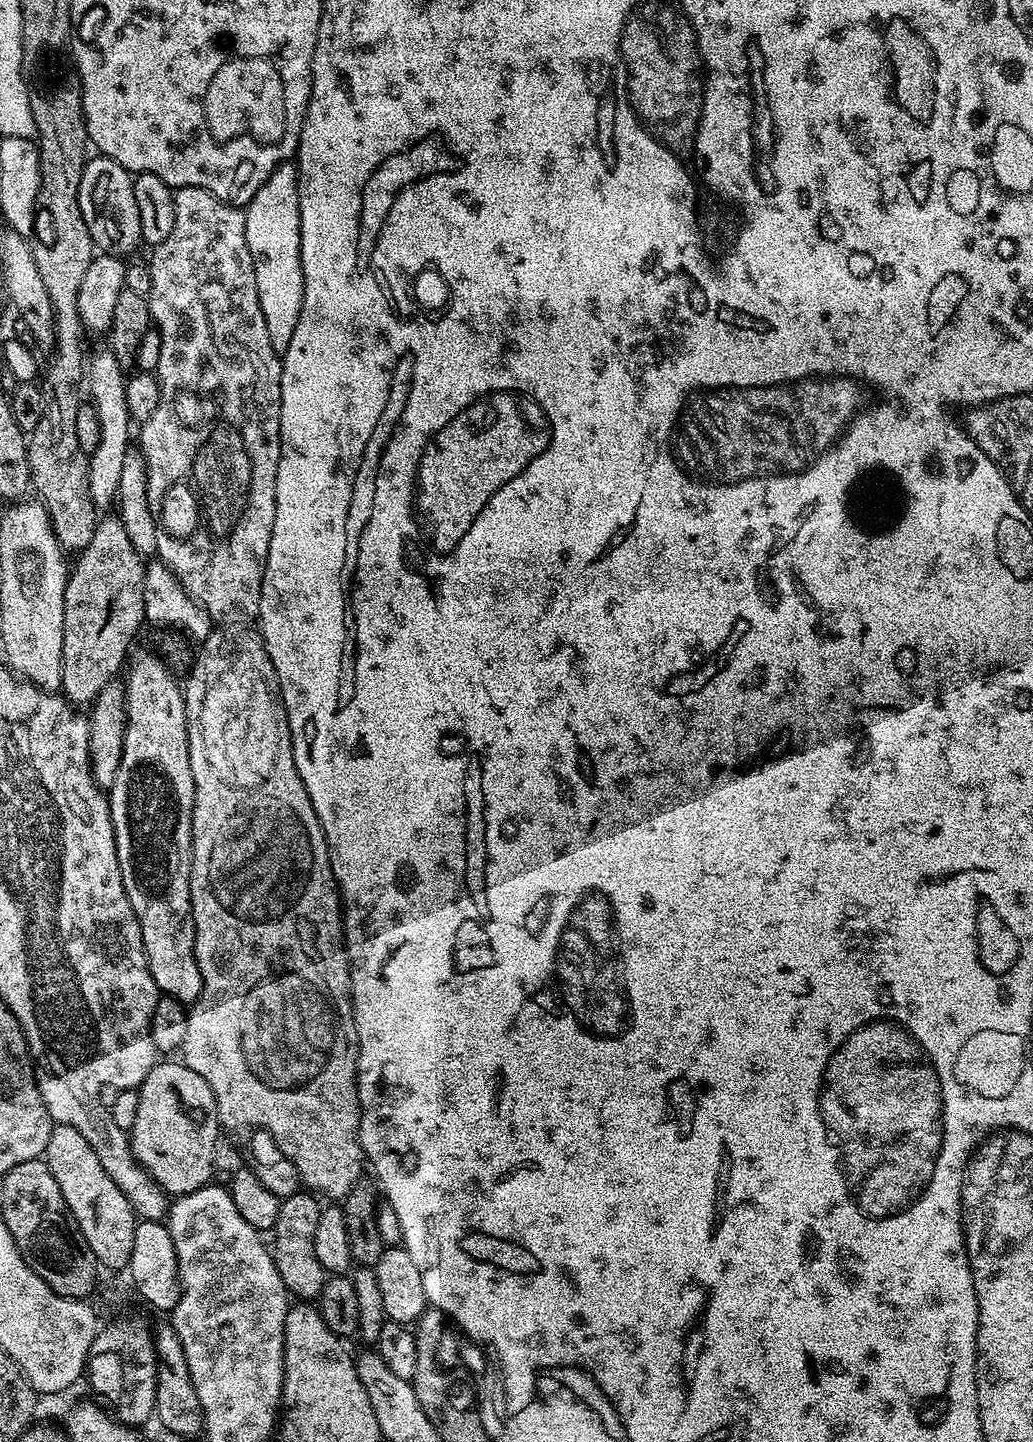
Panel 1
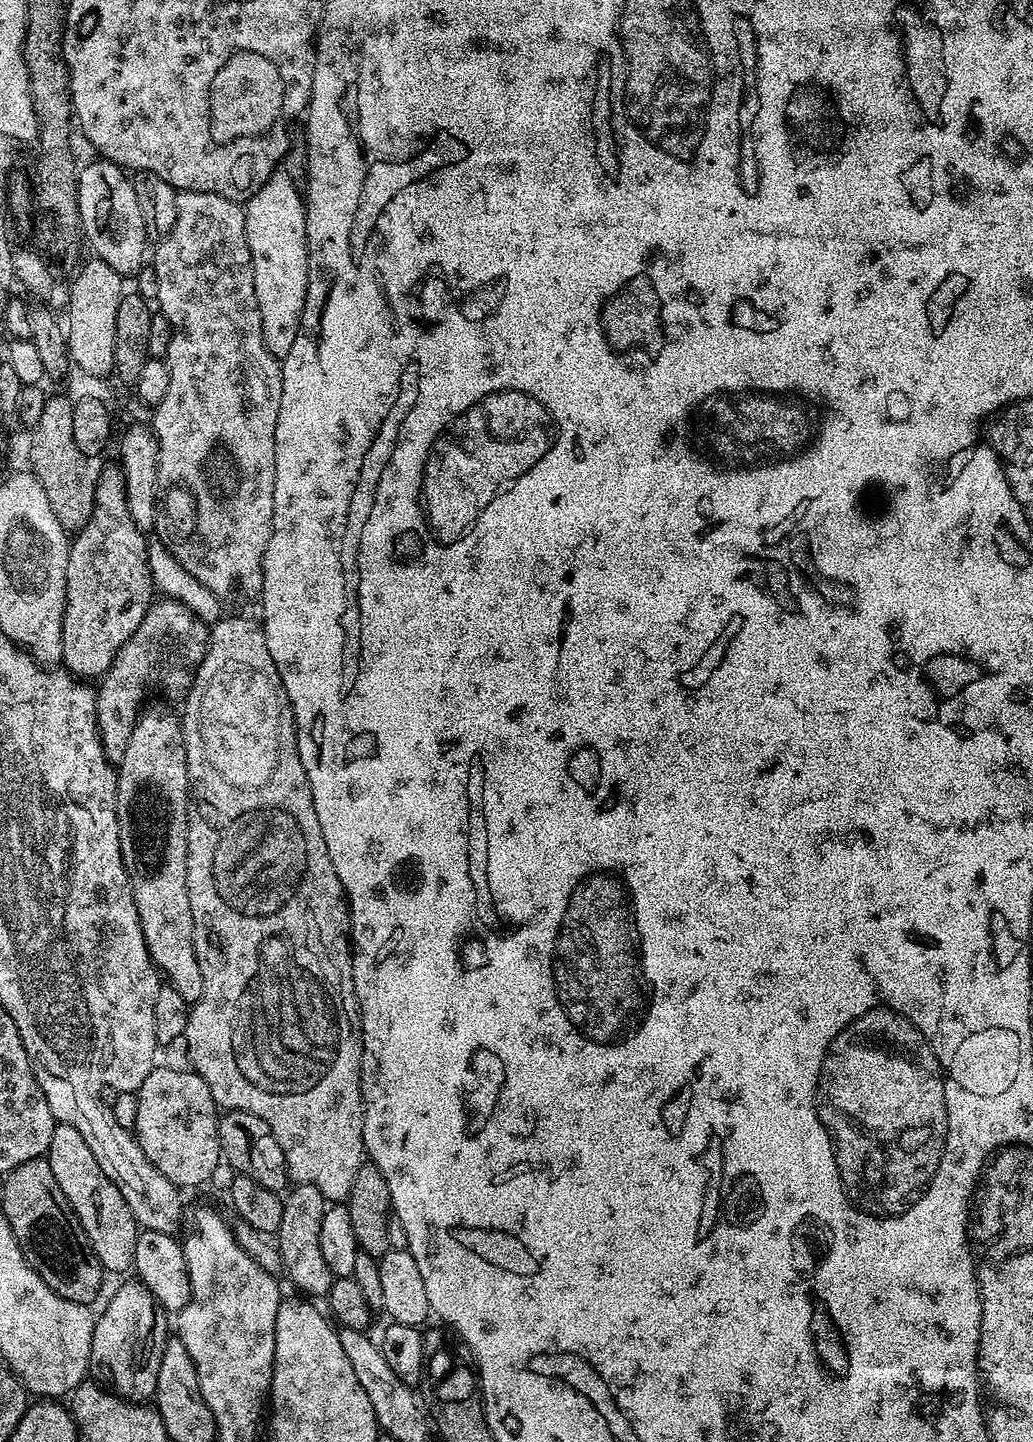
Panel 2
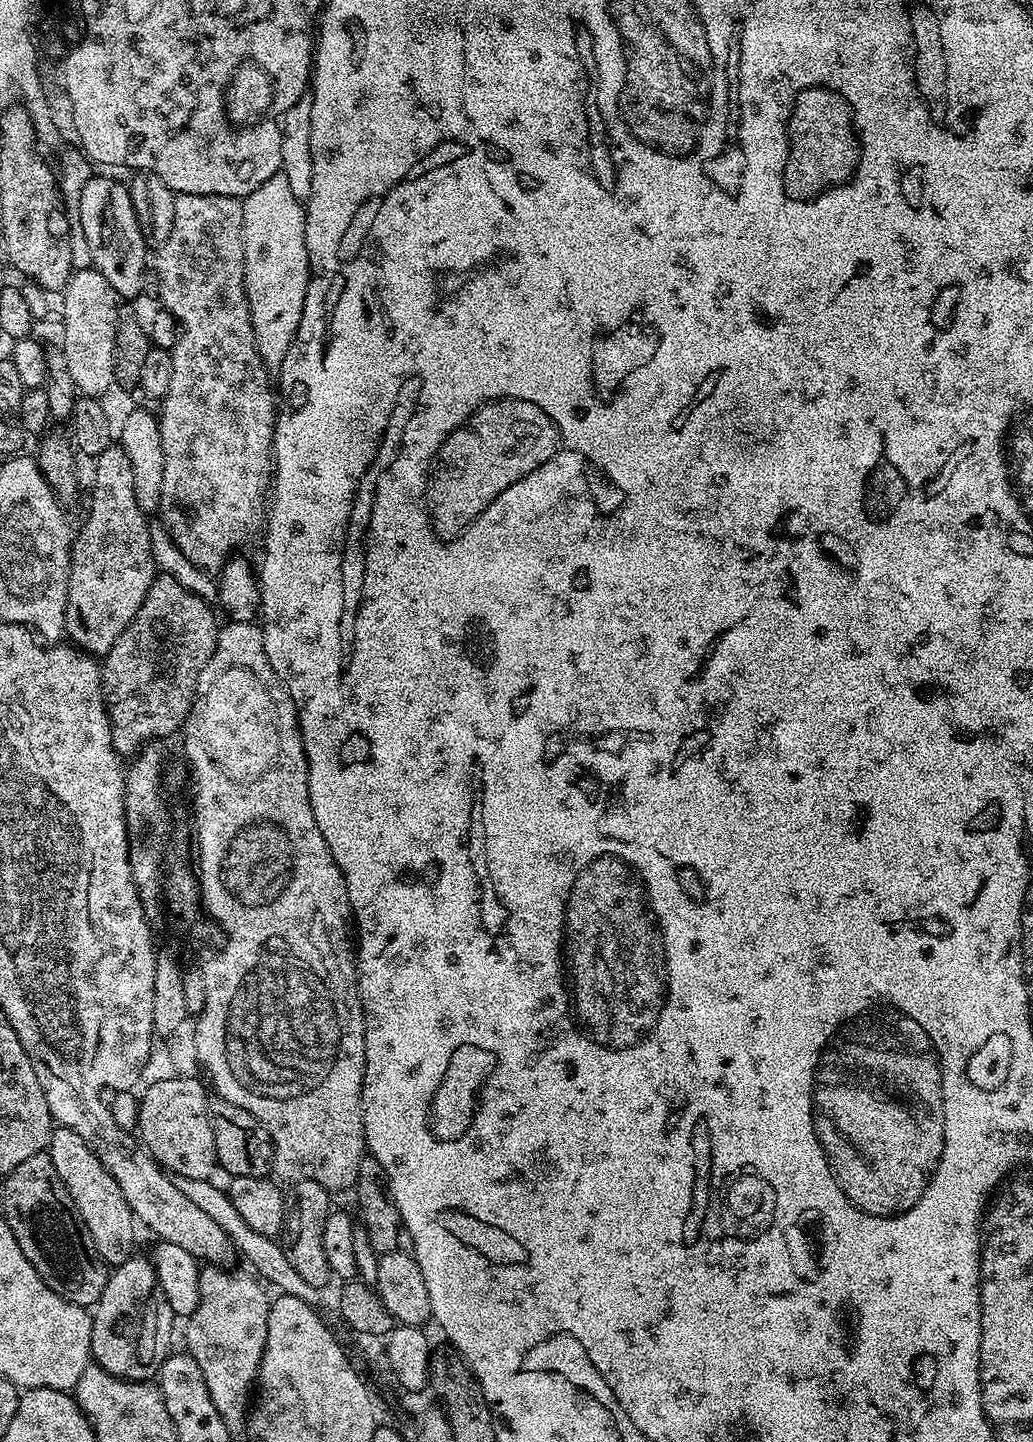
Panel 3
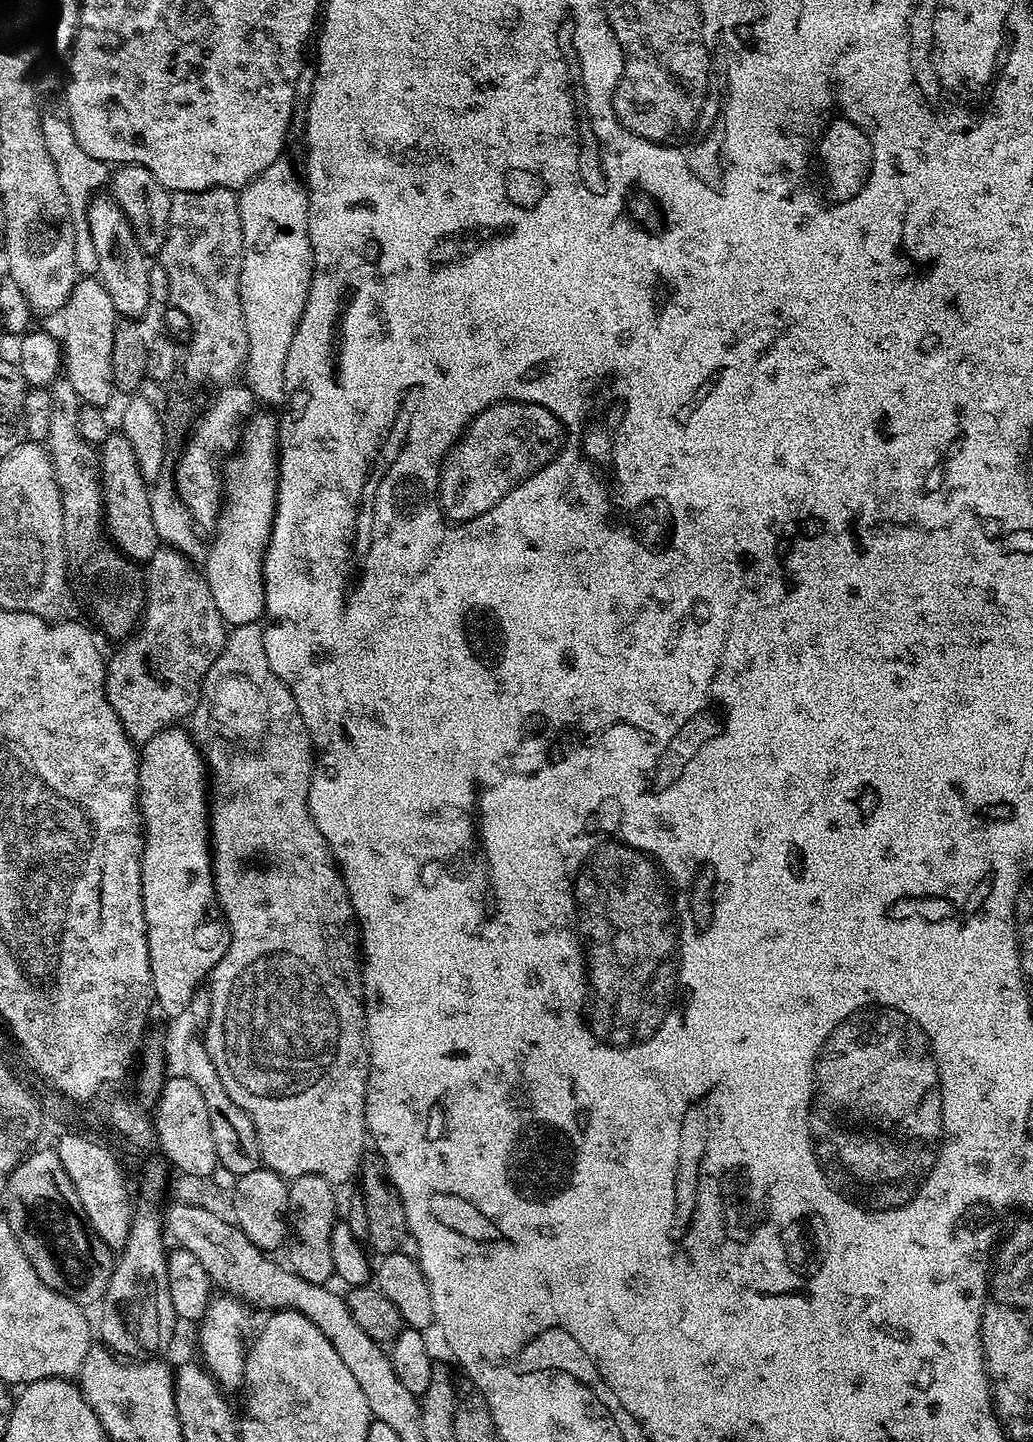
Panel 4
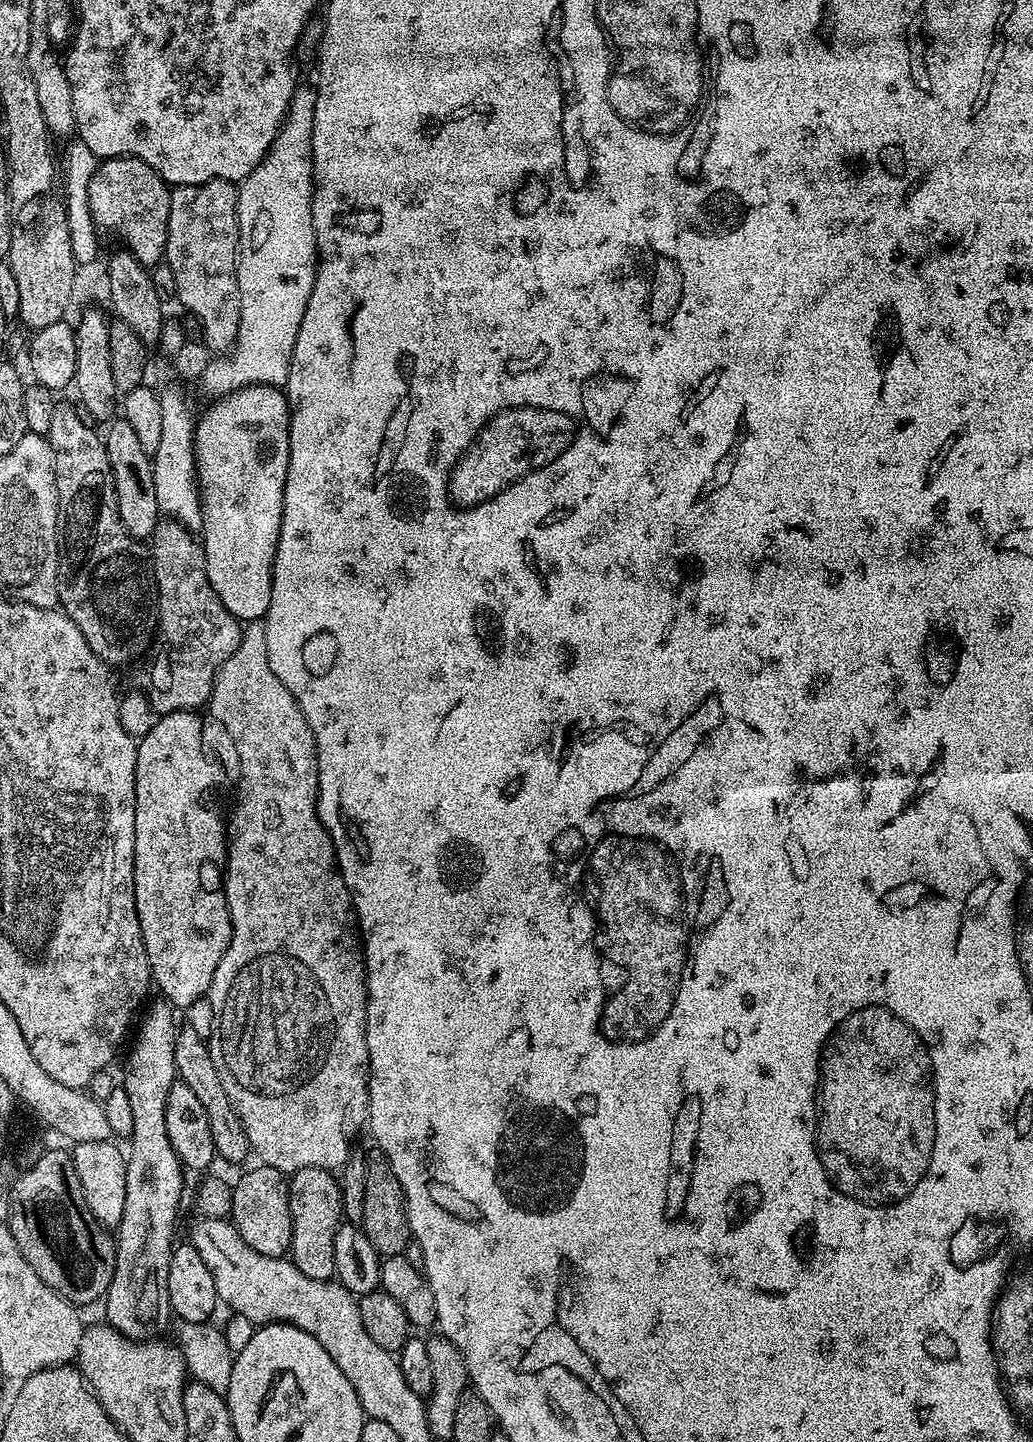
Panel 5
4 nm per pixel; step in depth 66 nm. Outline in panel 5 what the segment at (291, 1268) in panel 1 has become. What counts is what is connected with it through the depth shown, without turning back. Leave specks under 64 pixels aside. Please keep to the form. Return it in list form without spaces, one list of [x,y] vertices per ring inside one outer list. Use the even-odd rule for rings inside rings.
[[[303,1168],[291,1173],[288,1181],[290,1214],[292,1215],[292,1246],[290,1259],[306,1278],[330,1280],[336,1275],[334,1238],[344,1220],[340,1180],[327,1168]]]

